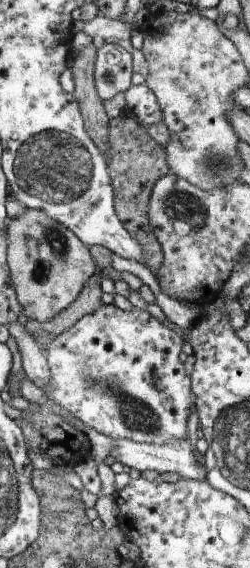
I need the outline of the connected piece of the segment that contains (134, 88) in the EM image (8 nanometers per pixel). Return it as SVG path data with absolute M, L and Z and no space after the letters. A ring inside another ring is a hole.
M146 84L131 85L125 92L127 111L137 114L145 126L163 121L162 110L156 93Z

